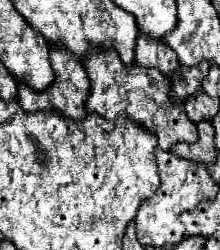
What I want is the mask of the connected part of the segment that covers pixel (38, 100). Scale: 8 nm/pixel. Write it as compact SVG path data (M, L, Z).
M50 47L50 61L54 67L54 83L46 89L46 91L34 91L30 87L26 87L24 83L18 83L18 101L20 105L32 113L32 111L60 111L66 117L72 117L74 121L80 121L86 115L86 95L88 95L88 75L80 63L78 57L74 57L74 53L70 53L66 47Z

